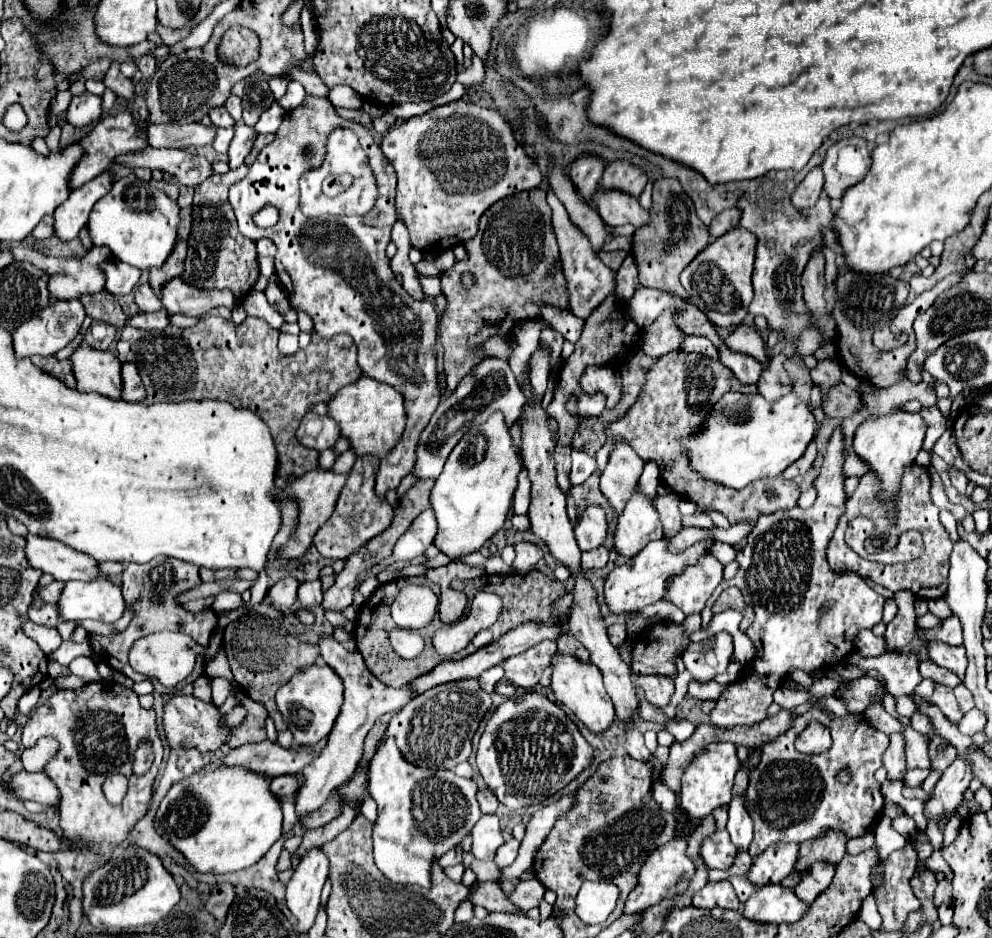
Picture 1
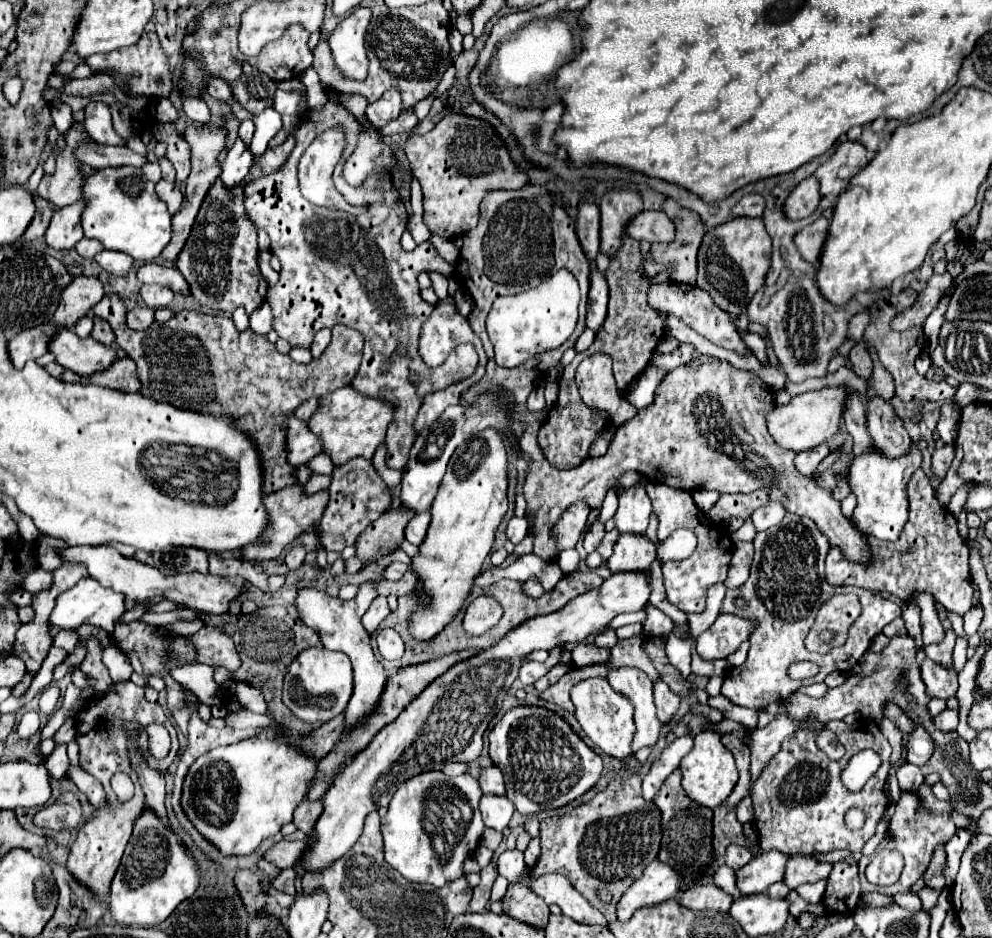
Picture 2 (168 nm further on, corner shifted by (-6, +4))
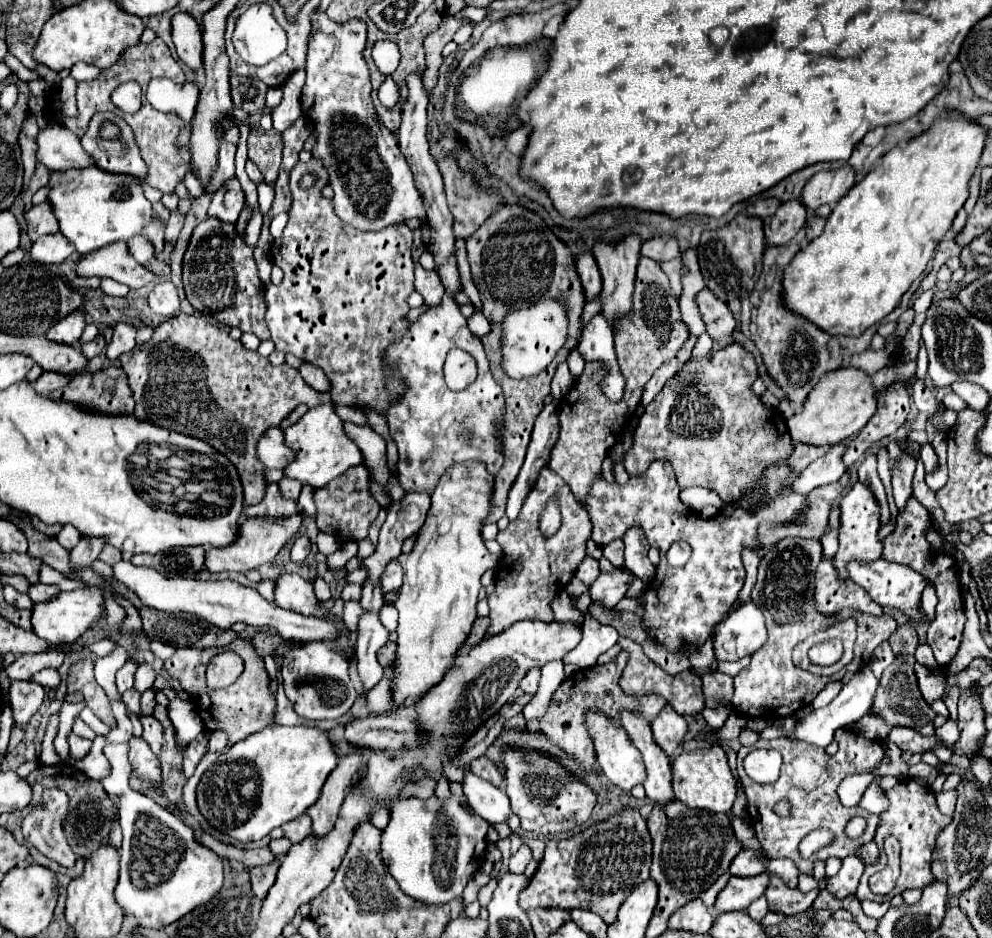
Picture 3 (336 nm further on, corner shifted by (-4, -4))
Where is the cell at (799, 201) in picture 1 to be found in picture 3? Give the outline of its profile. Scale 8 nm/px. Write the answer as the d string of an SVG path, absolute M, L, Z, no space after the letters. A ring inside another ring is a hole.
M801 201L783 203L775 215L765 217L765 241L767 245L785 245L807 221L807 209Z

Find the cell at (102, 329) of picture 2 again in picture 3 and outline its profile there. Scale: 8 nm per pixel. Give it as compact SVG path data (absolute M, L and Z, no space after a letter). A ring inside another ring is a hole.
M97 335L93 341L81 345L81 353L83 353L87 359L99 355L103 349L105 349L105 339L103 339L103 335Z

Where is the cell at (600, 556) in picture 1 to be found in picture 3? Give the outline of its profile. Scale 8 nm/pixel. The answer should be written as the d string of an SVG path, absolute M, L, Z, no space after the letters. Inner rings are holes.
M615 539L603 547L603 557L607 557L613 565L623 565L623 539Z

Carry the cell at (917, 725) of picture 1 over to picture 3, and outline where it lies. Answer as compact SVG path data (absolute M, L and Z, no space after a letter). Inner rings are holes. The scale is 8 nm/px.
M949 719L943 727L937 729L937 735L947 743L947 745L953 745L957 739L959 739L959 729L957 729L957 721Z

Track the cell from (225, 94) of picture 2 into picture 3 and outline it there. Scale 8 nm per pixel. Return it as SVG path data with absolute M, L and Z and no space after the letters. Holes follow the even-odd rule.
M175 13L171 19L171 33L177 55L191 69L203 69L203 45L201 45L201 27L189 13Z

